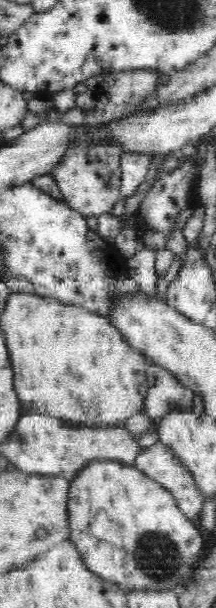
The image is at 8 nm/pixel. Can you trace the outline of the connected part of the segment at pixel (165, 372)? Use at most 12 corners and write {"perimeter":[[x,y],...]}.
{"perimeter":[[150,364],[145,413],[158,421],[196,395],[173,371]]}

